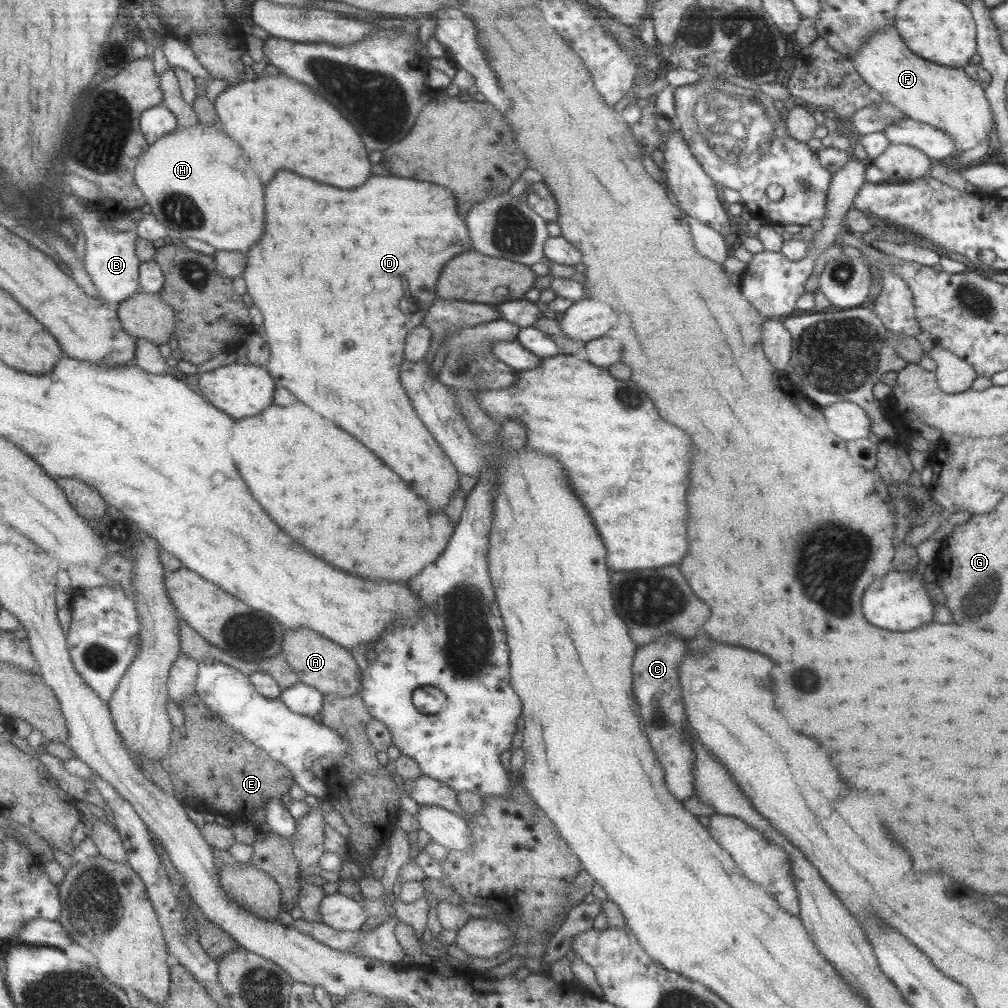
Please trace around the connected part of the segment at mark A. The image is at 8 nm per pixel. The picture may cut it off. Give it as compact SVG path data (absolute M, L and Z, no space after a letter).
M286 629L281 637L281 656L296 674L297 681L304 682L322 695L333 693L340 697L358 694L360 671L349 651L337 646L328 638L309 629Z

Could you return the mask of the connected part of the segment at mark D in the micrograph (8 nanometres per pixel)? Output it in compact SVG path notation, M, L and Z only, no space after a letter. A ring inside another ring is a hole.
M279 170L271 178L271 182L265 186L265 228L263 228L263 236L261 236L261 240L257 240L257 244L251 246L251 250L246 250L246 267L240 274L240 277L243 278L246 284L246 293L252 299L252 304L263 315L262 324L264 325L265 340L267 341L270 354L264 367L273 379L275 386L291 390L291 394L295 394L295 398L301 400L305 406L313 408L313 412L325 416L335 426L339 426L341 430L345 430L347 434L357 438L363 446L367 446L385 466L391 464L389 468L419 498L423 498L423 502L429 506L431 512L439 512L456 493L456 490L459 488L459 481L457 481L458 472L449 462L443 449L425 428L421 419L416 415L406 392L401 386L399 367L400 362L404 359L404 342L407 333L421 324L425 312L437 298L435 290L433 290L433 280L437 280L441 266L449 258L453 258L455 254L471 250L472 248L469 236L467 236L465 221L455 212L455 202L456 200L451 190L437 186L437 184L431 184L431 182L421 182L421 180L407 180L407 178L392 175L371 175L370 178L367 178L367 182L363 182L363 186L355 186L351 190L339 190L335 186L323 186L323 184L311 182L307 178L299 178L297 174L291 174L287 170ZM419 240L429 240L429 242L435 240L435 246L419 246ZM417 272L419 272L419 280L423 282L423 286L419 288L419 296L417 296L417 286L413 286ZM369 306L371 306L371 312L379 310L379 314L387 314L387 316L351 316L351 314L365 314L369 310Z

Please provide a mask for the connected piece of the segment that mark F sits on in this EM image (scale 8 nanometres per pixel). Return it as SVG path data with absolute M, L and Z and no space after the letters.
M894 26L871 33L853 55L852 63L859 77L876 90L883 101L905 117L948 134L956 152L971 150L989 138L994 122L980 83L971 80L962 69L937 65L911 53Z

